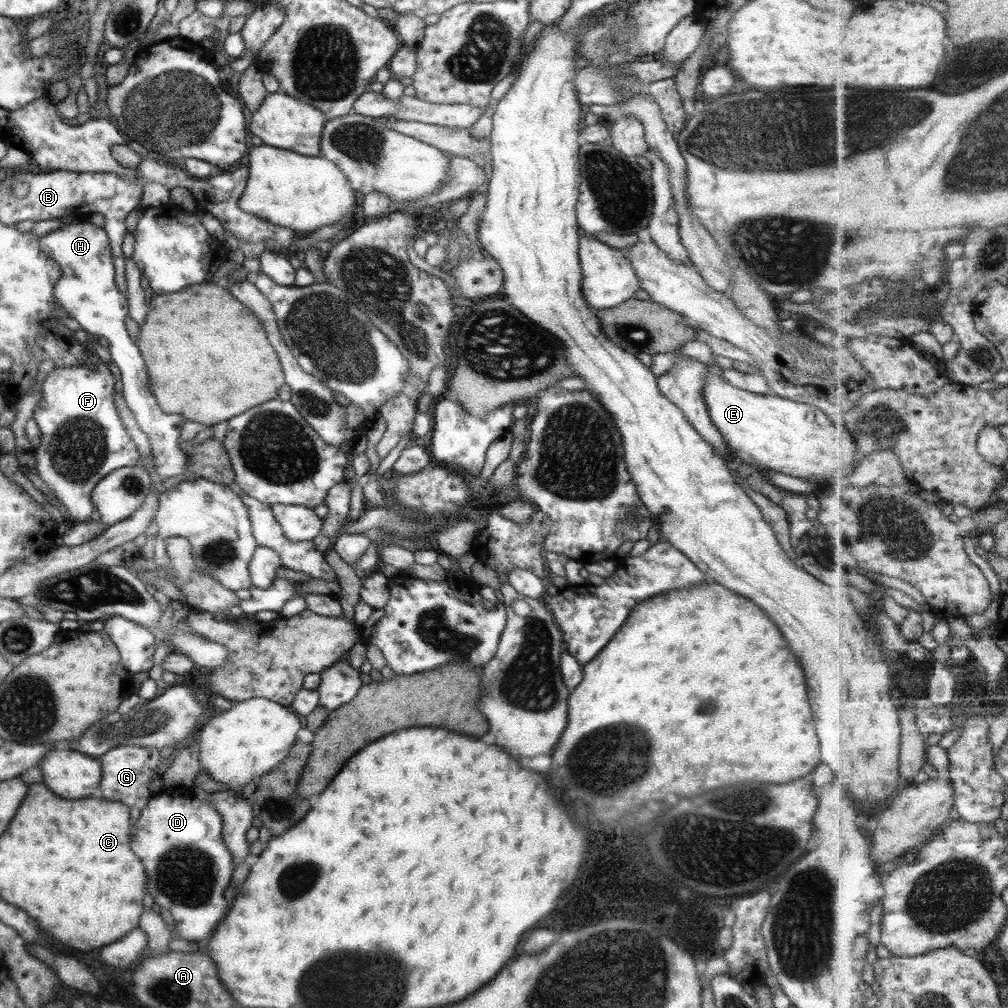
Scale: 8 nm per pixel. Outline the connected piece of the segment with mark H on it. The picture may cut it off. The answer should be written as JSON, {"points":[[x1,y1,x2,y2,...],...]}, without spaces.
{"points":[[78,219,76,222,61,225,59,230,51,231,49,235,39,239,39,246,41,252,53,260,61,272,61,277,54,284,52,292,56,308,63,308,86,333,108,340,109,362,114,362,119,370,122,397,129,412,133,414,139,428,148,436,154,472,161,479,181,476,185,472,187,457,177,447,177,438,185,420,181,416,168,416,161,412,147,388,143,360,123,323,128,311,128,302,126,296,118,291,114,281,110,244,103,227,95,227,87,219]]}

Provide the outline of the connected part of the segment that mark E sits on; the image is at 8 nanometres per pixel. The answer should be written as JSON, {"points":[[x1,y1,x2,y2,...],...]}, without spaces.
{"points":[[707,365,707,371,702,378,700,395,707,409,709,420,717,428,722,439,728,443,738,457,753,462,760,470,780,472,795,478,827,479,845,478,859,464,856,458,857,445,846,426,837,426,831,422,821,410,809,405,800,404,793,399,785,399,773,394,753,394,725,382,719,375,715,365]]}

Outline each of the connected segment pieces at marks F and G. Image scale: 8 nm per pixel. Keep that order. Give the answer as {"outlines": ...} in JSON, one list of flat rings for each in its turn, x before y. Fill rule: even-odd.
{"outlines":[[[96,361,93,366,73,365,53,367,40,384,40,401,37,402,32,418,39,429,39,445,32,449,39,478,54,492,55,504,68,523,85,520,94,510,89,495,94,484,109,472,130,467,140,459,134,442,126,435,121,420,113,405,113,383,109,364]],[[117,746,97,758,100,766,97,797,105,800,114,800,124,804,127,808,141,810,153,793,147,789,154,769,161,762,159,751,133,746]]]}

